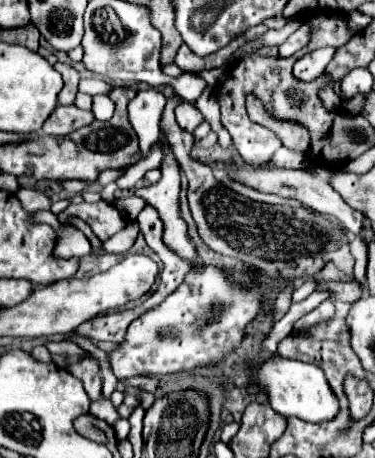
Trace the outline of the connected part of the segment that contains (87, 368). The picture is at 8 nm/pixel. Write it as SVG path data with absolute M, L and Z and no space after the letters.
M85 354L81 357L76 365L68 366L70 374L80 378L84 382L84 390L92 400L98 400L102 392L102 378L99 363L92 354Z

